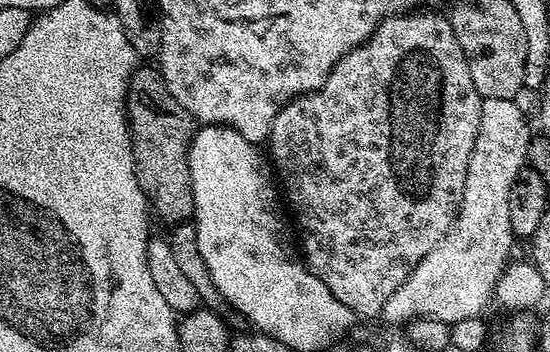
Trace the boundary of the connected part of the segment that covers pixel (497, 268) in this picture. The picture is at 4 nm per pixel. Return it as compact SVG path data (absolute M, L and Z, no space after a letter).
M493 97L492 99L484 99L481 105L481 121L479 122L479 128L477 129L477 141L473 145L471 150L471 156L469 157L469 165L467 166L467 172L465 173L465 189L463 190L463 196L459 202L459 212L455 214L455 220L453 225L445 233L445 237L441 237L441 241L437 245L433 245L433 249L429 249L427 256L420 261L409 273L407 280L400 285L397 289L397 293L393 293L393 297L389 297L389 301L385 301L385 309L383 310L381 319L382 322L387 323L400 323L400 325L406 325L411 322L412 319L418 319L420 317L424 319L436 319L437 321L445 321L446 323L454 324L459 321L465 321L467 318L477 318L484 314L483 310L487 307L488 303L492 300L493 292L495 290L495 283L499 279L499 275L502 274L505 267L507 267L511 255L511 242L513 242L513 236L511 233L511 226L509 225L509 189L513 185L513 181L517 181L517 173L527 163L527 150L529 149L529 141L533 134L533 127L531 128L527 124L527 115L518 107L518 102L515 99L502 99L501 97Z

